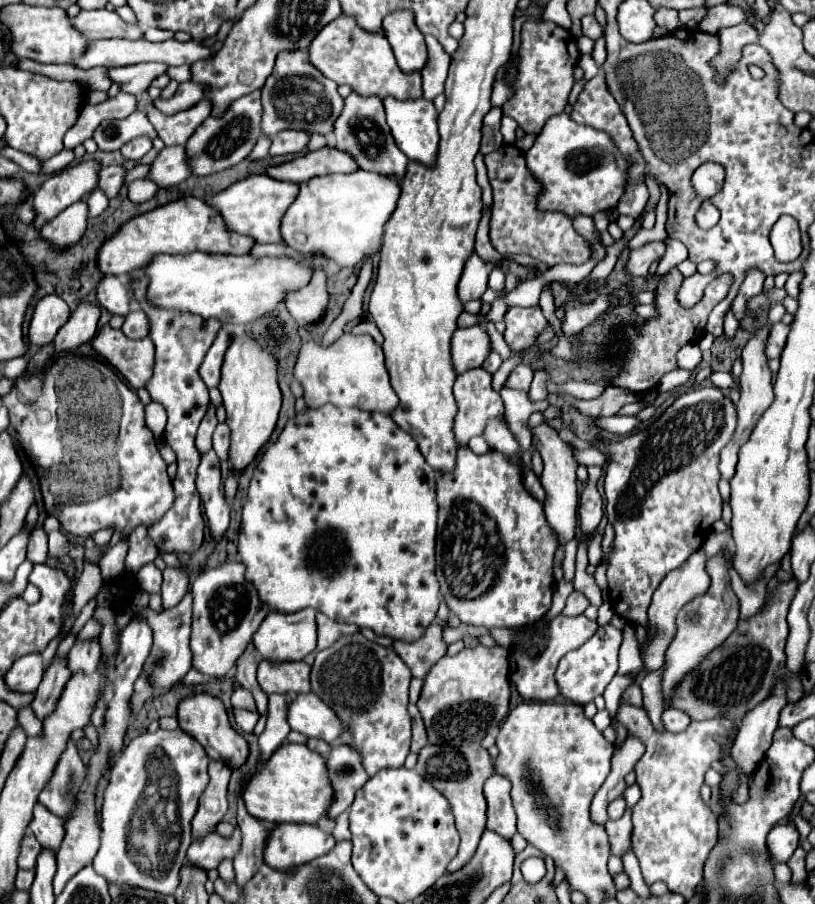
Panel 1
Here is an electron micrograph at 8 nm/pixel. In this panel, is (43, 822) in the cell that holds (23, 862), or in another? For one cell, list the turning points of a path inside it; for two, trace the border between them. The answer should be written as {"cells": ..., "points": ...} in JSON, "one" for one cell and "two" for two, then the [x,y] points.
{"cells":"two","points":[[28,831],[32,832],[36,836],[37,842],[40,843],[40,845],[43,847],[43,850]]}

